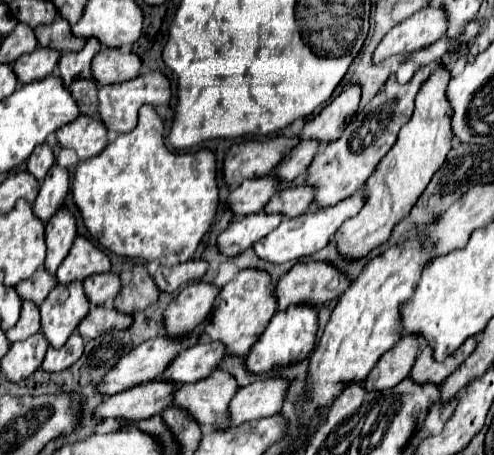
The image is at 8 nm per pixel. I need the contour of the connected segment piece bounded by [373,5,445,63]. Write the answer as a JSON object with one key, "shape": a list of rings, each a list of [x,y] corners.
{"shape":[[[427,5],[395,25],[373,53],[373,61],[379,63],[397,53],[413,53],[427,47],[445,35],[445,11],[441,5]]]}

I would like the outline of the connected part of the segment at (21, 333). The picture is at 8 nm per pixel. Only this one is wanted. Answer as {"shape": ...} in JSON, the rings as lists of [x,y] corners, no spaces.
{"shape":[[[23,301],[21,317],[19,317],[17,325],[7,331],[7,339],[9,339],[11,343],[21,341],[21,339],[27,339],[27,337],[31,337],[33,333],[37,333],[37,331],[41,329],[39,323],[41,323],[39,305],[35,305],[35,303],[25,303],[25,301]]]}

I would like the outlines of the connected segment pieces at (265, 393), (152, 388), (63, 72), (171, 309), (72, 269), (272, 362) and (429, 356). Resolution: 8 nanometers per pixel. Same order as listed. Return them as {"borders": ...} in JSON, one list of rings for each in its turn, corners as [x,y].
{"borders":[[[[269,377],[253,381],[247,387],[239,389],[229,405],[231,427],[279,413],[289,387],[291,381],[287,377]]],[[[161,379],[141,383],[137,387],[131,387],[129,391],[107,397],[97,407],[97,417],[123,417],[131,421],[147,419],[165,411],[173,403],[175,389],[177,383],[161,383]]],[[[89,39],[87,45],[77,53],[63,53],[59,61],[59,75],[63,77],[65,87],[75,79],[91,75],[91,61],[101,51],[101,43],[97,39]]],[[[195,281],[187,285],[179,297],[169,303],[163,315],[167,335],[187,335],[189,331],[195,331],[205,319],[209,319],[217,291],[221,291],[221,287],[207,281]]],[[[79,235],[69,251],[69,255],[63,259],[63,263],[57,269],[59,283],[71,283],[75,279],[83,281],[89,275],[95,273],[107,273],[111,267],[109,257],[93,245],[91,239]]],[[[289,307],[289,311],[275,313],[267,329],[259,337],[259,341],[251,347],[249,355],[245,357],[245,367],[253,373],[263,373],[273,369],[275,365],[287,365],[305,359],[315,345],[317,319],[319,319],[319,307]]],[[[475,337],[467,339],[453,355],[449,355],[449,359],[437,363],[433,359],[433,351],[429,351],[429,345],[425,345],[421,349],[421,353],[417,355],[417,361],[415,361],[409,377],[417,383],[427,383],[427,381],[443,383],[473,353],[475,347],[477,347],[477,339]]]]}

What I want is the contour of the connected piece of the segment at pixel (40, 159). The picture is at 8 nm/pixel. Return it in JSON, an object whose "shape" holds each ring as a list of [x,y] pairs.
{"shape":[[[41,143],[41,147],[35,147],[33,155],[27,161],[27,171],[37,177],[37,181],[43,181],[47,171],[53,167],[55,155],[47,143]]]}

